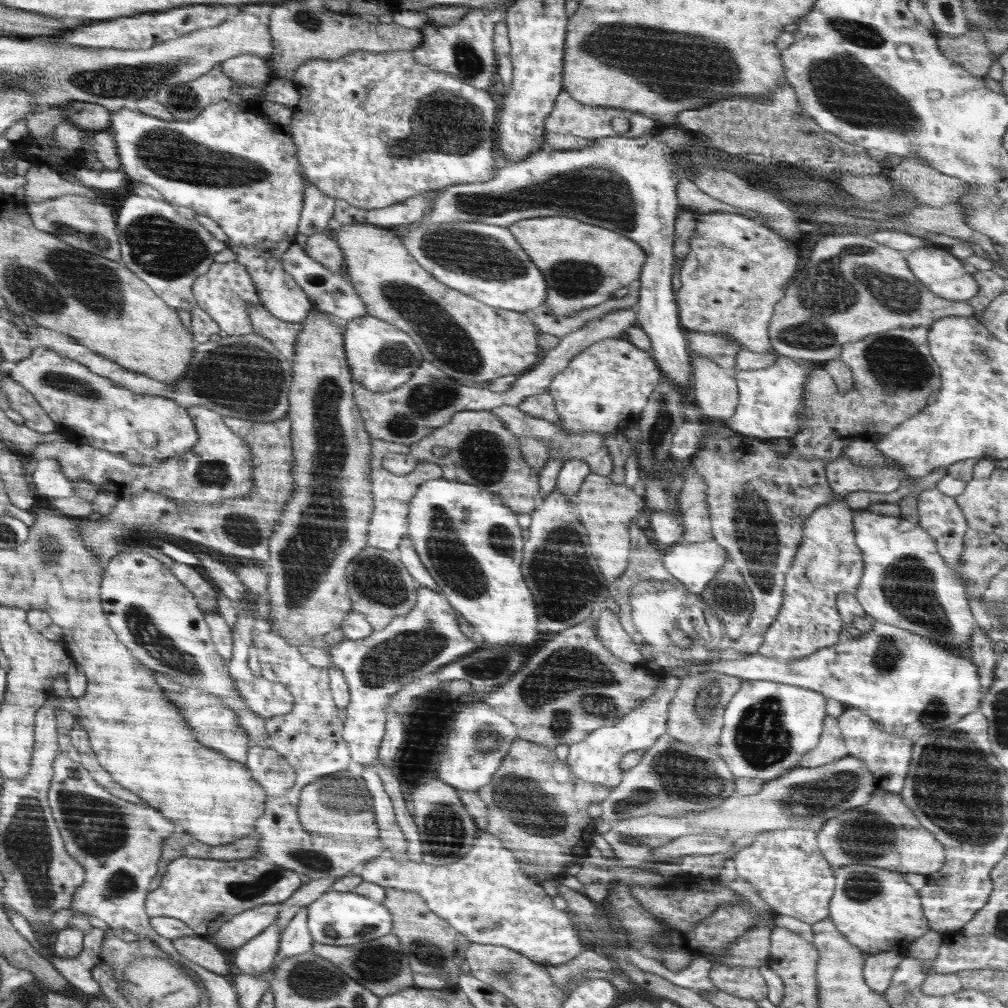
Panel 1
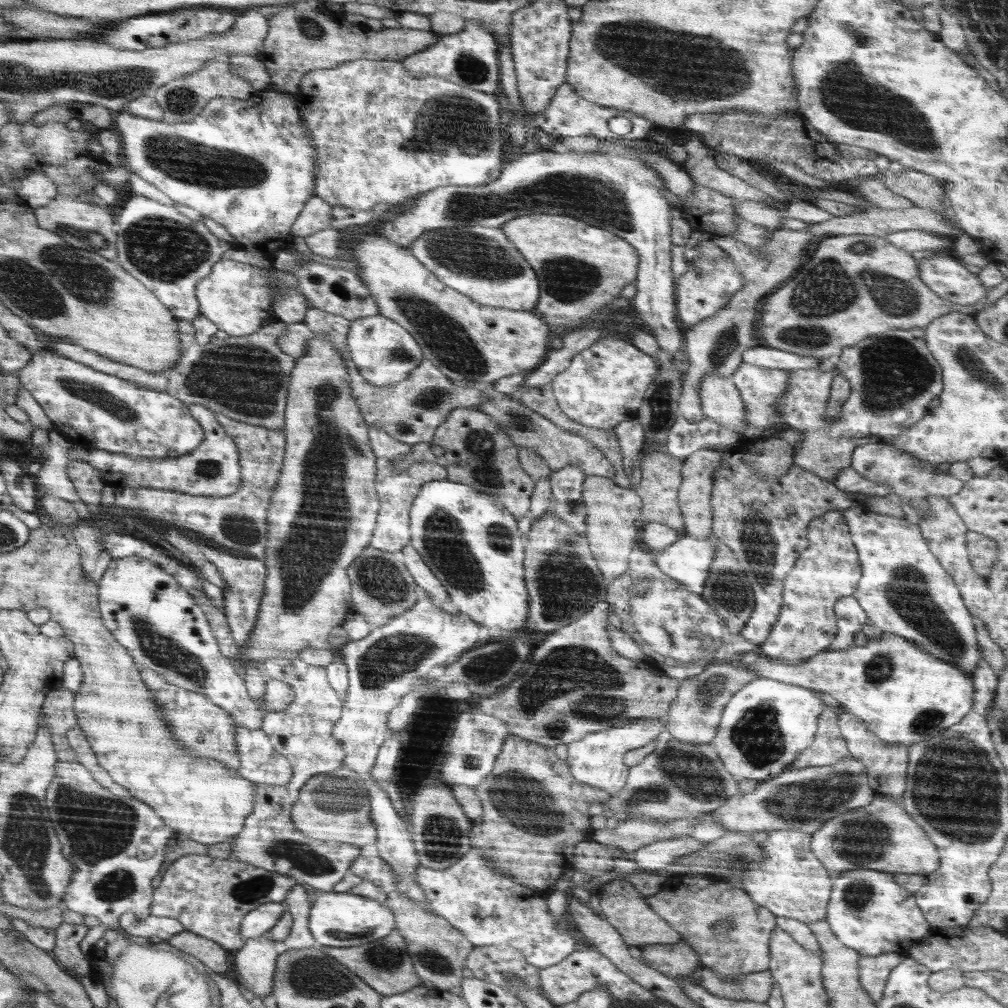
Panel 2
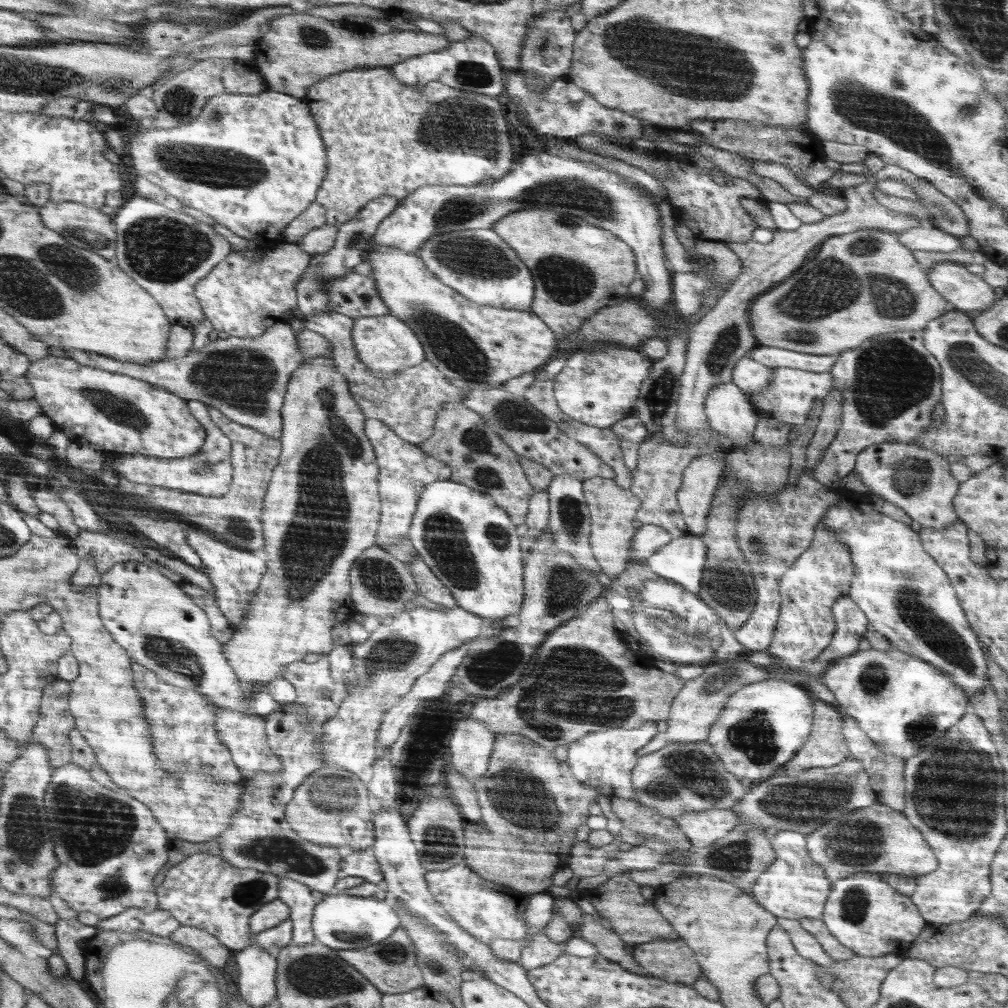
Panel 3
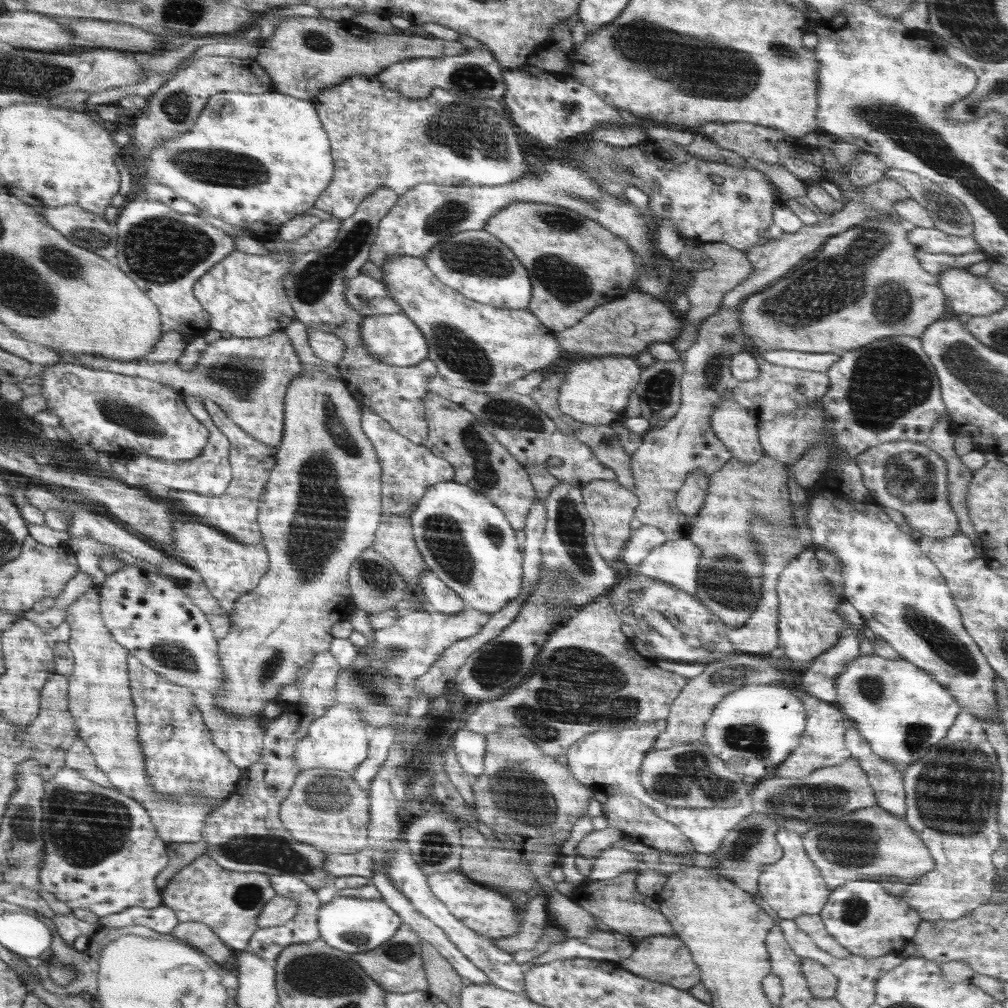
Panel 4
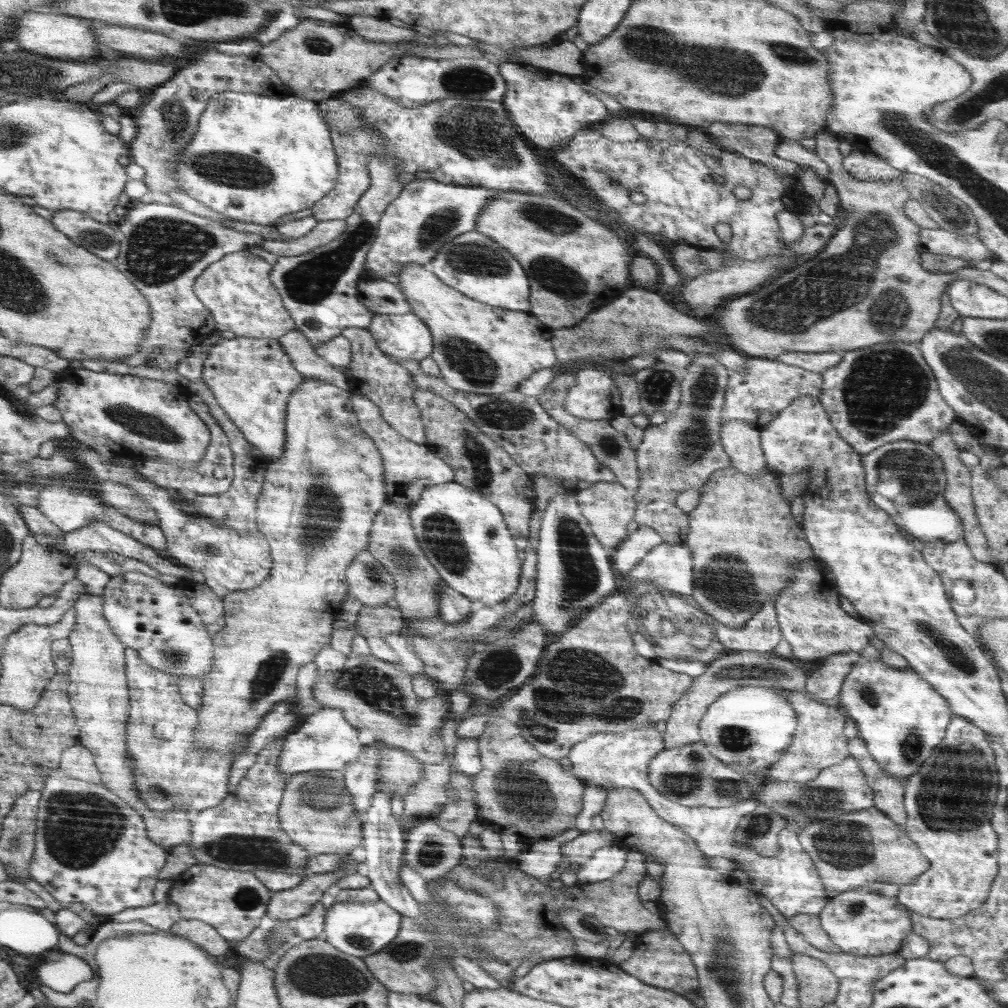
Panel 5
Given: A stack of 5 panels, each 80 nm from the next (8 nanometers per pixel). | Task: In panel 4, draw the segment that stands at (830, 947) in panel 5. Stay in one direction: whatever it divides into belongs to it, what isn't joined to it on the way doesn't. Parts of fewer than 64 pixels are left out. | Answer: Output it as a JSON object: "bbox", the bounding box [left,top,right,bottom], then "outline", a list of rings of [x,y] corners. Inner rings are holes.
{"bbox":[794,914,851,958],"outline":[[[802,914],[794,918],[797,927],[808,936],[822,950],[836,958],[846,958],[851,955],[826,929],[819,914]]]}

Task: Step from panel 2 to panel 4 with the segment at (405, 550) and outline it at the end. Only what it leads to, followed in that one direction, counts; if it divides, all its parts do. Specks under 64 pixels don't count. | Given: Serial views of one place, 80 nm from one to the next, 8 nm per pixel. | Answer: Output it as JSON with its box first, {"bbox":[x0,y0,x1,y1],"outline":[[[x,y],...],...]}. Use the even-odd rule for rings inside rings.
{"bbox":[419,571,466,615],"outline":[[[424,571],[419,580],[425,600],[436,612],[451,615],[466,607],[464,600],[450,590],[432,571]]]}

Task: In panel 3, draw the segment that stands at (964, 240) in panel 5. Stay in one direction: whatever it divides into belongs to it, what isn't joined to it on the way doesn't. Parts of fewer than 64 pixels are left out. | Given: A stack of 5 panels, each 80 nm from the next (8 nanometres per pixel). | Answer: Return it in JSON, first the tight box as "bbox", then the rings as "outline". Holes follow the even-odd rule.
{"bbox":[898,226,963,252],"outline":[[[935,226],[915,227],[898,233],[898,241],[910,251],[924,250],[924,252],[956,252],[963,250],[960,237],[942,232]]]}

